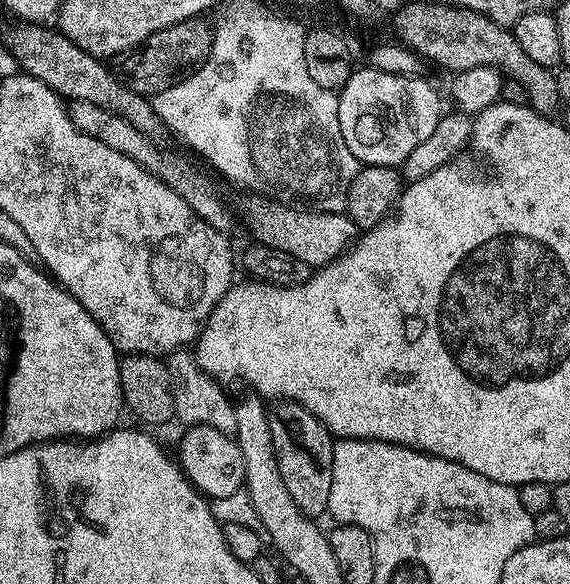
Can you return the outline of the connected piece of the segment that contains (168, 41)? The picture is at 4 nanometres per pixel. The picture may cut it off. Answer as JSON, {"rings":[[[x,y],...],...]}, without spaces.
{"rings":[[[206,18],[176,22],[176,26],[156,30],[156,34],[144,38],[144,42],[140,42],[135,48],[129,48],[121,57],[121,79],[125,80],[134,92],[152,98],[172,86],[181,84],[197,71],[210,56],[213,41],[214,29],[211,21],[206,21]]]}

